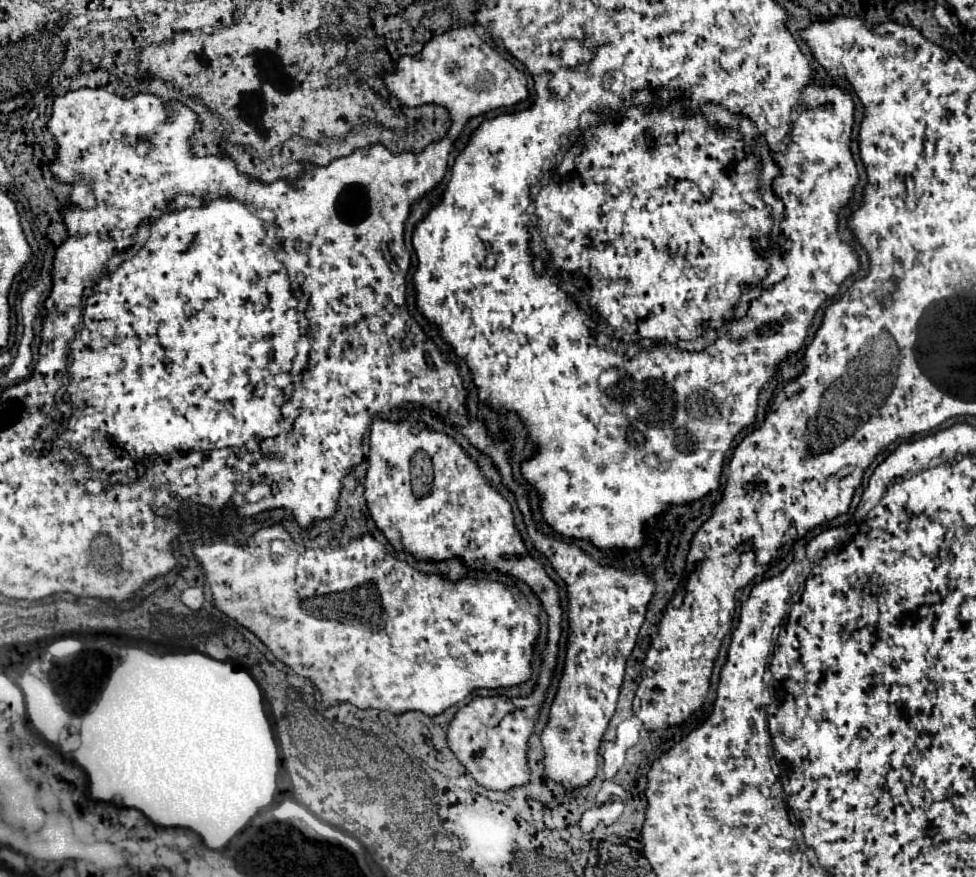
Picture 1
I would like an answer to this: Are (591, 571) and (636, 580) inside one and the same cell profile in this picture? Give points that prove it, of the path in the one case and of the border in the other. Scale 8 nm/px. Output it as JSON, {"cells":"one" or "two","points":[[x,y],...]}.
{"cells":"one","points":[[620,577]]}

